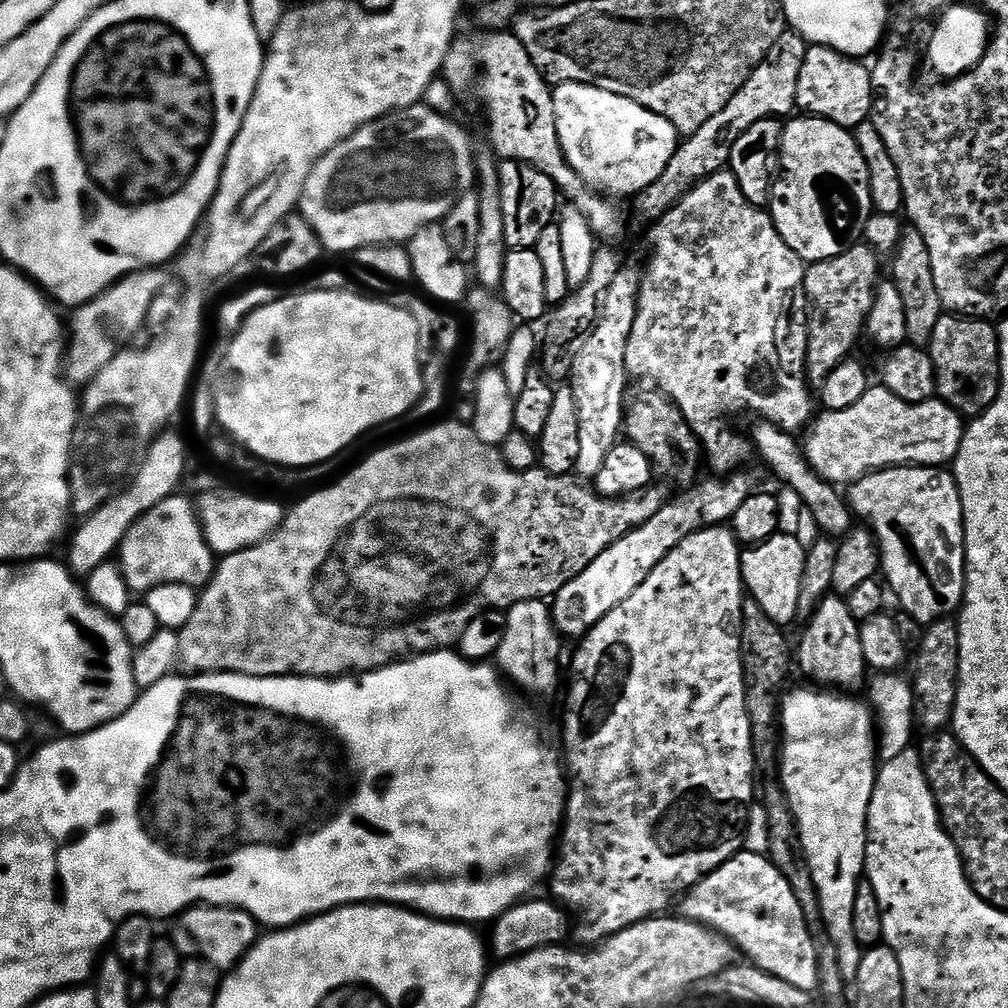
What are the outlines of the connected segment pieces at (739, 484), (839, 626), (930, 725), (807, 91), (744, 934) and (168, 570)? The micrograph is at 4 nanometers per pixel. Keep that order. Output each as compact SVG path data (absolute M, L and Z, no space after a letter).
M728 474L723 478L712 478L716 480L701 479L692 488L683 491L677 500L665 502L654 518L602 550L602 554L598 554L598 558L594 558L594 562L578 574L578 578L566 582L566 586L551 597L552 620L561 637L583 638L599 620L610 614L610 610L614 610L614 606L622 606L622 602L626 602L626 598L630 598L642 582L646 582L650 570L654 570L654 566L658 566L658 562L662 562L662 558L666 558L678 542L690 538L690 534L701 532L703 528L727 525L732 516L738 514L742 502L746 502L754 491L751 478L744 475Z
M836 594L825 596L807 624L808 629L800 640L798 668L800 664L801 670L810 679L817 680L812 682L832 690L856 690L852 688L858 687L862 682L864 684L866 680L864 672L866 673L868 663L862 652L860 624L854 618L854 614L850 614L847 599Z
M945 618L943 620L936 620L933 624L927 625L924 628L924 637L920 643L918 651L914 656L914 664L916 660L916 678L914 677L914 689L915 689L915 719L918 721L919 727L928 728L929 733L935 734L941 730L947 729L952 722L952 711L956 705L956 691L958 690L958 674L960 673L960 655L958 654L958 630L956 629L957 621L952 618Z
M809 47L806 62L802 62L802 74L798 74L797 105L805 113L832 120L843 128L854 130L865 123L872 112L872 73L869 65L859 59L843 56L832 48Z
M741 850L730 857L718 870L704 876L688 889L679 901L679 915L685 920L694 920L698 924L707 924L714 932L721 933L732 941L733 945L749 956L751 963L775 976L777 981L789 983L793 988L815 993L819 985L818 966L815 958L815 939L808 930L809 917L802 910L790 882L780 873L767 855Z
M181 494L168 496L151 508L126 534L118 549L120 573L133 593L143 593L144 580L161 584L189 584L199 589L208 583L218 563L204 536L204 528L197 515L197 505Z

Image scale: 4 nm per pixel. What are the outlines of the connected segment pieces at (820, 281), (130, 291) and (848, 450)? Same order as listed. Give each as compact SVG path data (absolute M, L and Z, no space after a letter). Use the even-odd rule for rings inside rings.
M861 242L838 254L838 258L817 260L807 265L802 292L812 303L812 317L808 320L806 372L816 382L825 380L841 362L849 359L860 335L865 335L872 302L882 280L880 263L878 253Z
M145 268L143 272L132 272L124 276L98 298L80 305L71 313L70 331L66 336L66 359L62 375L73 386L87 386L92 379L117 354L133 343L136 331L144 324L152 303L164 288L164 276L160 268Z
M876 386L869 387L868 392L862 394L862 398L858 398L858 402L854 402L854 406L846 406L846 410L838 410L837 412L824 410L821 411L821 413L821 416L819 413L819 415L809 423L806 431L803 433L803 436L805 436L804 440L802 436L802 449L804 451L804 456L808 460L808 465L812 467L822 479L837 486L851 486L855 484L856 481L867 476L868 473L878 472L882 468L890 468L893 466L923 466L925 468L939 468L941 466L951 465L953 461L955 461L958 450L962 446L962 438L964 437L964 429L966 427L965 421L962 419L960 413L939 398L933 398L926 402L922 402L921 404L911 404L896 396L892 391L883 386L877 386L877 388Z

